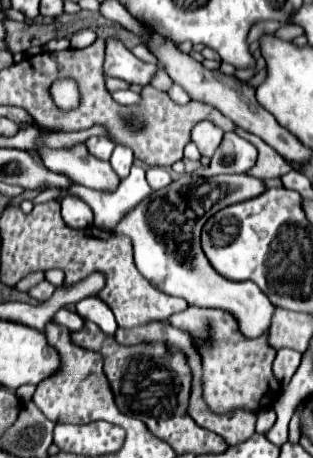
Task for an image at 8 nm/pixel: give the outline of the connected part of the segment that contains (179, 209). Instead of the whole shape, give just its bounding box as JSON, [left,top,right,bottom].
[117,175,273,337]

